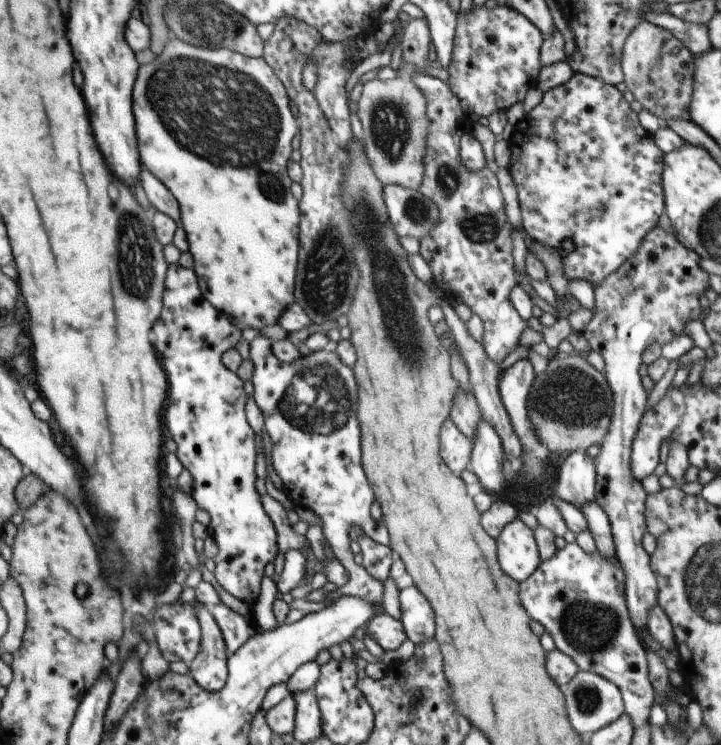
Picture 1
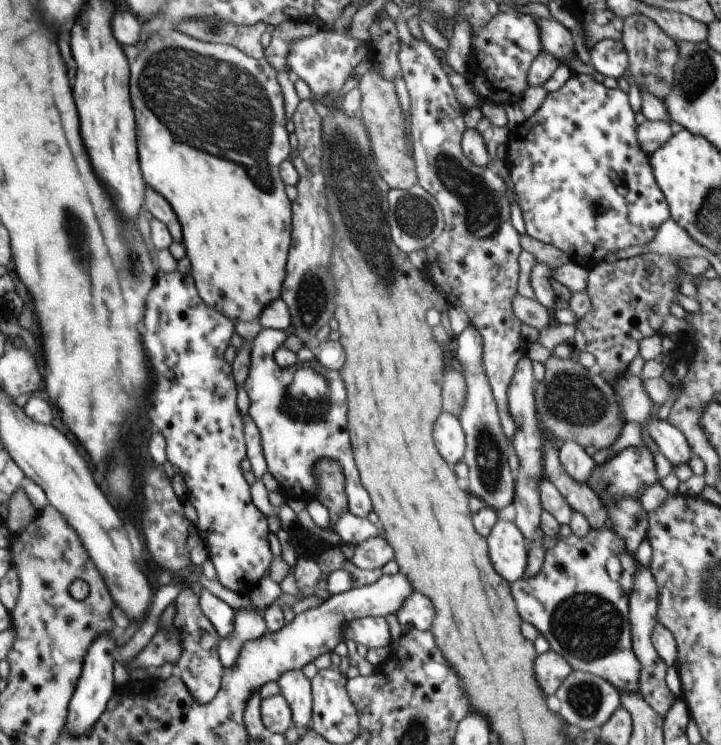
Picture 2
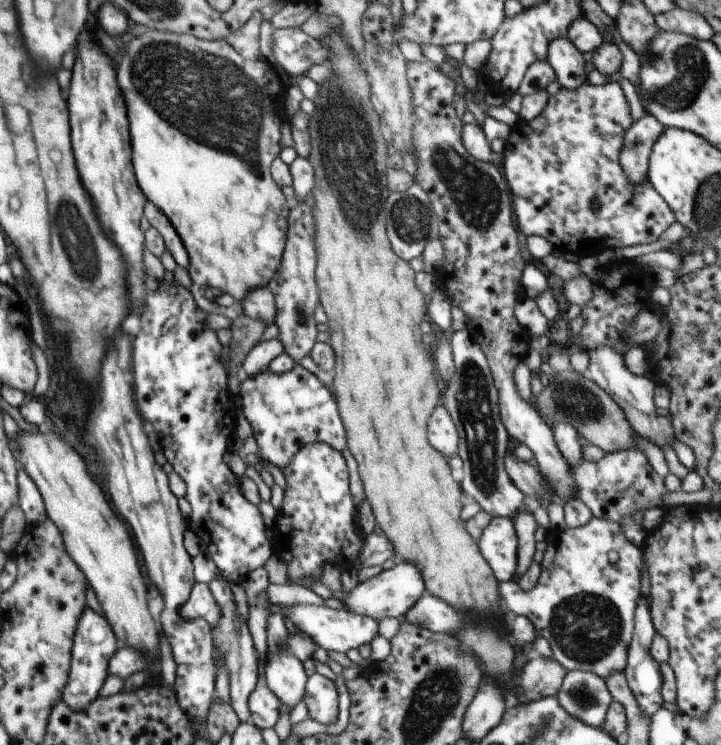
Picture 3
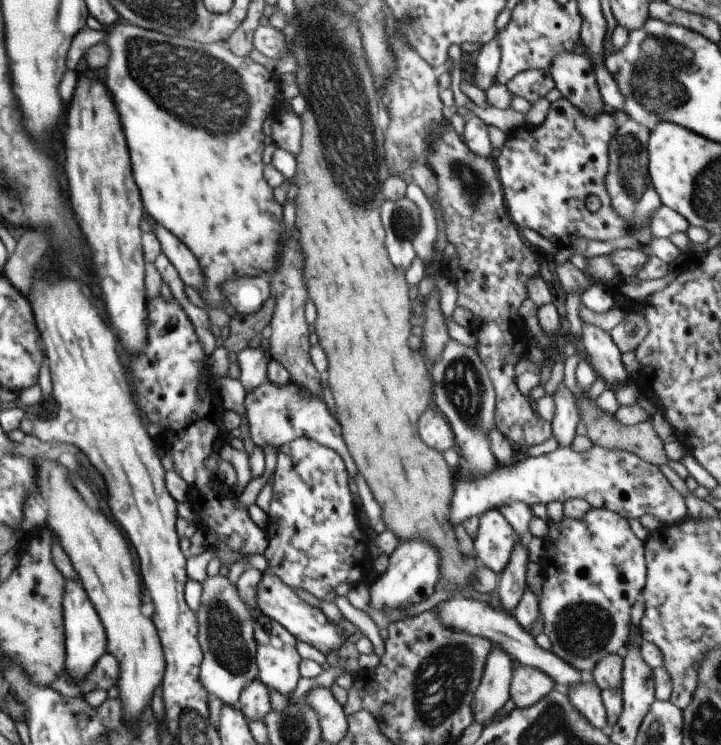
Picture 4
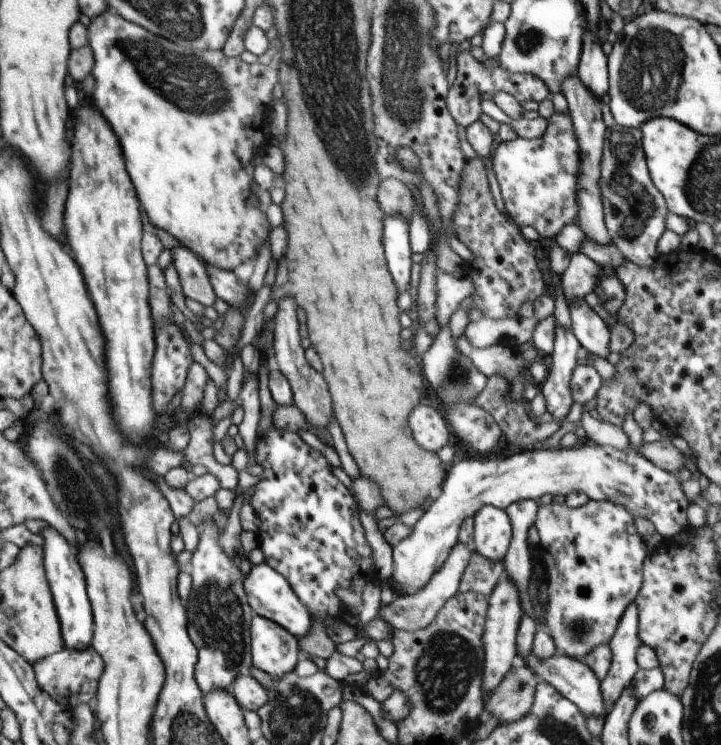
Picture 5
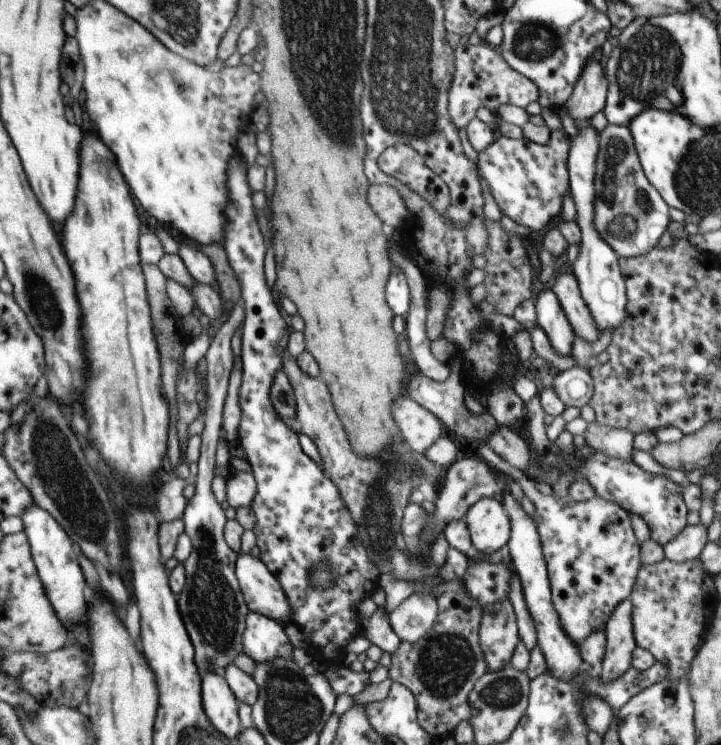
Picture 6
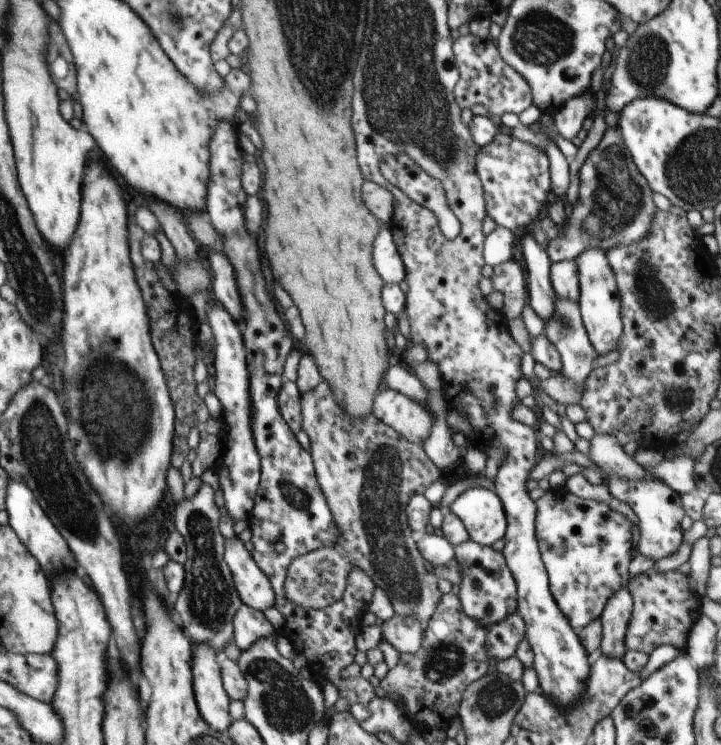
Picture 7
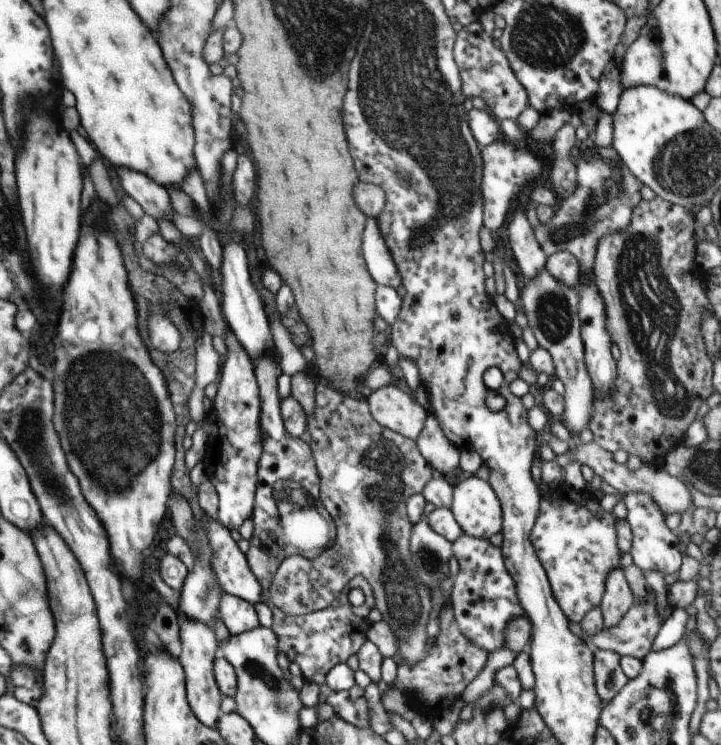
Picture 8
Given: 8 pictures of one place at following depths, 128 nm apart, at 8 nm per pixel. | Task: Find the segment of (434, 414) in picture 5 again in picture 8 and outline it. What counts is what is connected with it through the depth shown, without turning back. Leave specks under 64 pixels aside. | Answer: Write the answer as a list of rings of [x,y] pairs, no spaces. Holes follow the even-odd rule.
[[[390,384],[373,390],[367,396],[369,410],[374,420],[384,428],[416,440],[428,413],[404,386]]]

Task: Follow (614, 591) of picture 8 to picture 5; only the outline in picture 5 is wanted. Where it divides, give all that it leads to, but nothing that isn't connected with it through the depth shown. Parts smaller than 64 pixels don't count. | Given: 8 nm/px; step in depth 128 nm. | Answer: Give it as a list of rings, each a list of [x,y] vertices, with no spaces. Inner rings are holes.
[[[632,602],[622,614],[615,634],[609,641],[611,666],[601,681],[601,694],[607,707],[607,714],[639,670],[637,651],[642,643],[638,637],[637,613],[638,608]]]

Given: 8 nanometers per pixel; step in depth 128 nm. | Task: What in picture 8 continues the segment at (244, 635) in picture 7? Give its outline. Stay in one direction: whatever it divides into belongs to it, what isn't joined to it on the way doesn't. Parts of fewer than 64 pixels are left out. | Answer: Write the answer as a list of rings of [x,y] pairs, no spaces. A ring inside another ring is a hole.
[[[222,594],[218,604],[220,618],[232,636],[260,626],[254,605],[231,594]]]

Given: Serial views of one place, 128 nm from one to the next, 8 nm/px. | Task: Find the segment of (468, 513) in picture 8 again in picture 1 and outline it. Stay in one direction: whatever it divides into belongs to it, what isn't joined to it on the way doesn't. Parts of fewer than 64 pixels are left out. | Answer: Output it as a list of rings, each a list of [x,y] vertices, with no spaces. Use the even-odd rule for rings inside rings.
[[[520,518],[504,526],[496,538],[496,546],[502,570],[516,582],[532,576],[542,562],[534,532]]]

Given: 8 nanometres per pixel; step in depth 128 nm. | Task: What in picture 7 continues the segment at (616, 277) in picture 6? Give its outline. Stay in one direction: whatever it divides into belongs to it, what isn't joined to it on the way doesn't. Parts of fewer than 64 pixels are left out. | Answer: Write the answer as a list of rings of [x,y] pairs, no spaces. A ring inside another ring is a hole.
[[[590,248],[575,259],[579,271],[579,312],[597,357],[608,354],[618,347],[623,325],[621,303],[614,274],[608,265],[605,252]]]

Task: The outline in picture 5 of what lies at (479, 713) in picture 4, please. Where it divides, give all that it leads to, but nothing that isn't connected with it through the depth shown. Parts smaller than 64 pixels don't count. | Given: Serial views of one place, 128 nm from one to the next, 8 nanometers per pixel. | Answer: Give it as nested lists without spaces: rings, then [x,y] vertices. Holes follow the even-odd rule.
[[[507,578],[502,584],[495,586],[488,598],[486,623],[484,624],[482,649],[485,655],[483,673],[483,696],[500,684],[502,678],[513,668],[517,657],[517,633],[521,624],[523,611],[515,585]]]

